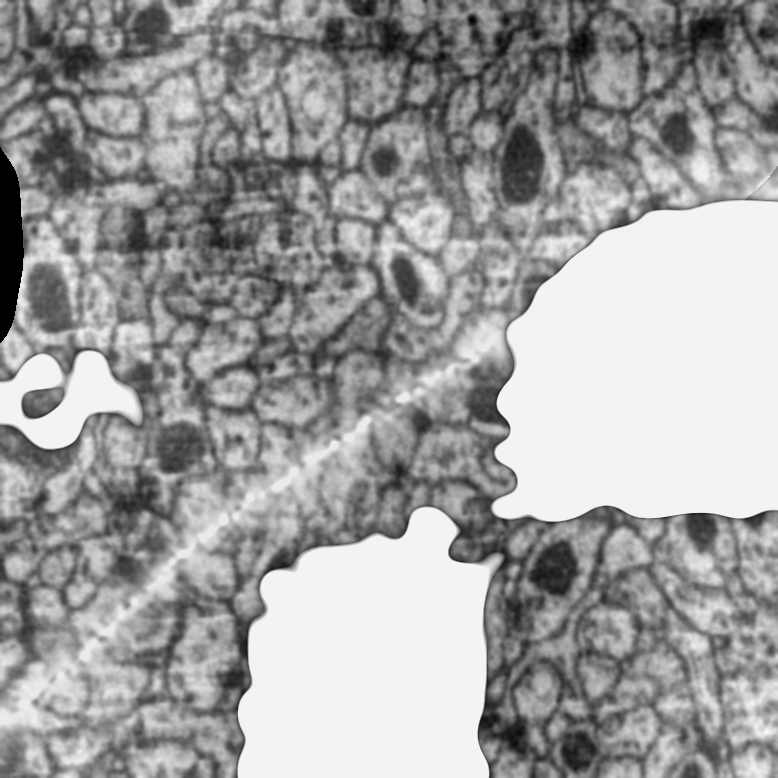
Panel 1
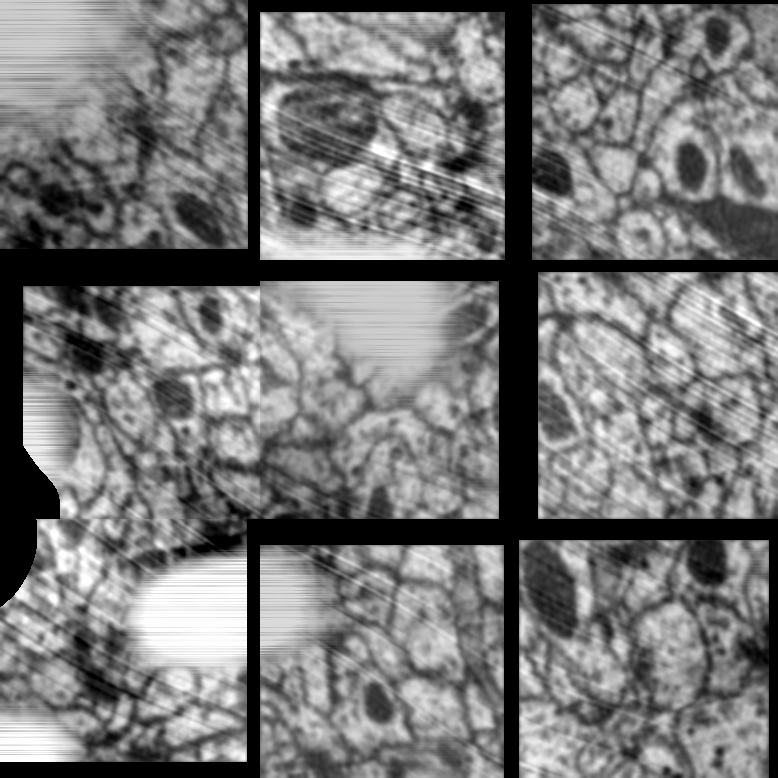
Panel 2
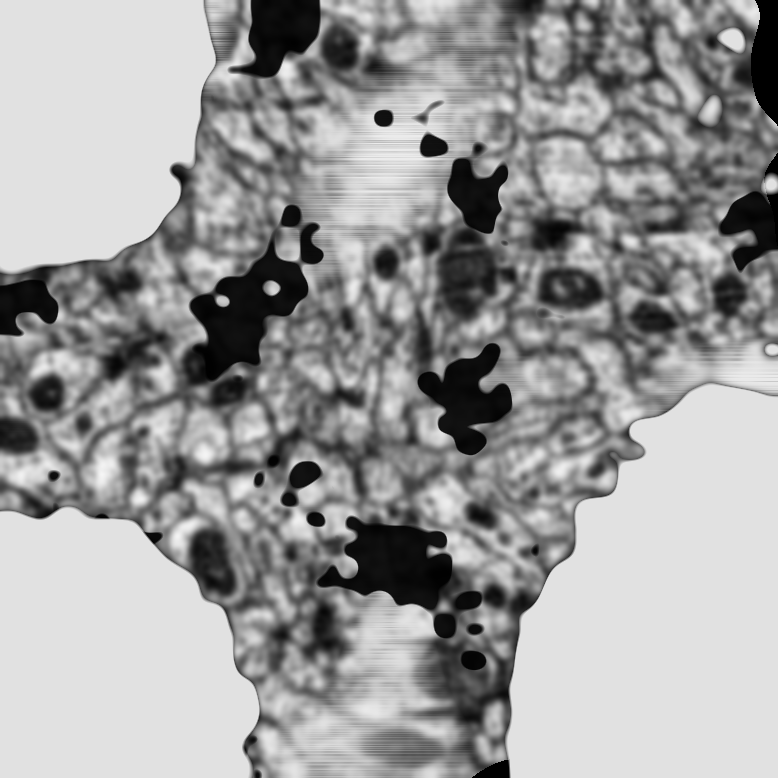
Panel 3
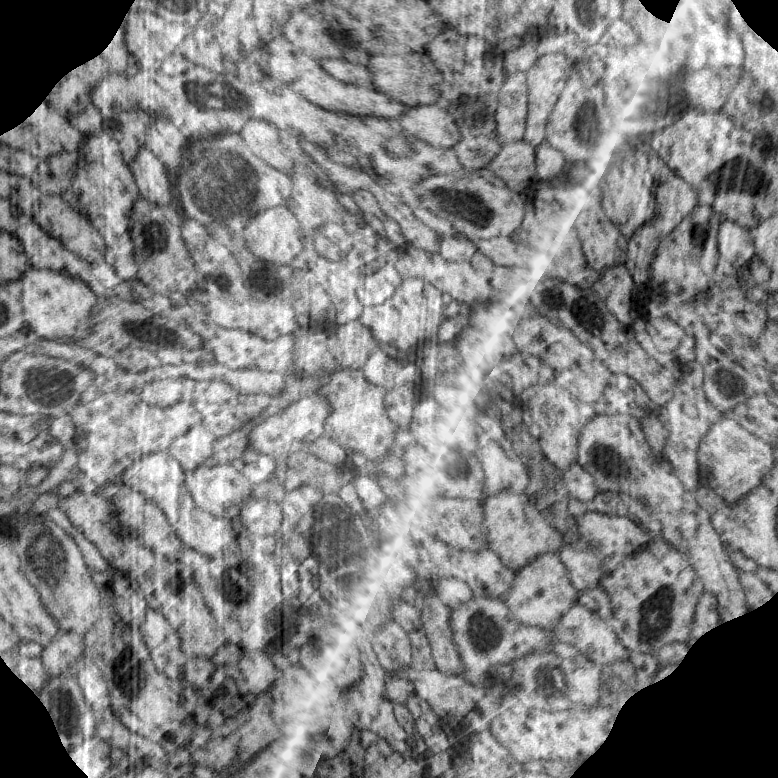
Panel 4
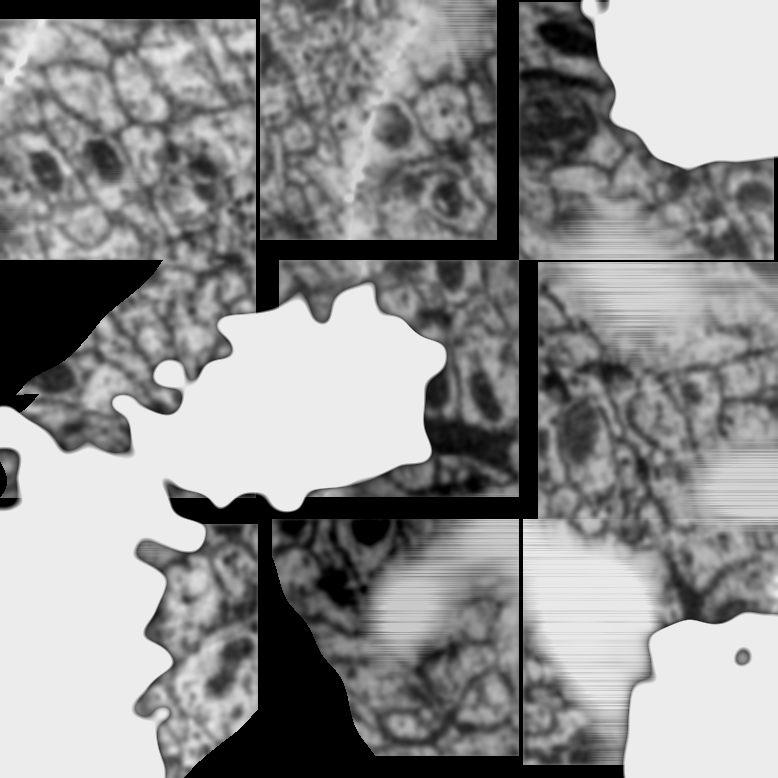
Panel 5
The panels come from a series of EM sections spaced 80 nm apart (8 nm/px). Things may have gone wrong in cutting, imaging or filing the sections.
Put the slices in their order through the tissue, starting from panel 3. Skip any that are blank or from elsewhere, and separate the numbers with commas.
3, 4, 5, 2, 1

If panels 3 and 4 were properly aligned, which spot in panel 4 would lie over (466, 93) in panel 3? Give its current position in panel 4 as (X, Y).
(430, 682)

